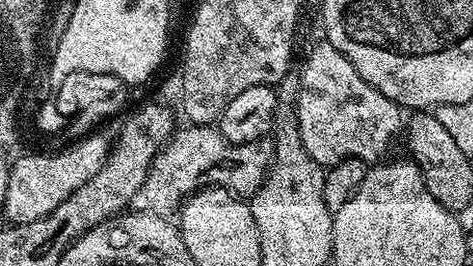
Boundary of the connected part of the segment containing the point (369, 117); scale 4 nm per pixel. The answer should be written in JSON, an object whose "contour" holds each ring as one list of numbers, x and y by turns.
{"contour":[[319,41,307,53,302,72,297,72,296,78,298,98,294,111,298,114,298,132,312,161,329,169,345,159,359,159,373,165,387,158,386,150,394,134,404,127,403,108,368,85,336,45]]}

